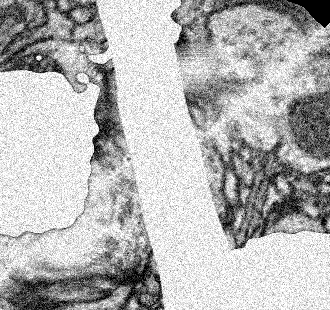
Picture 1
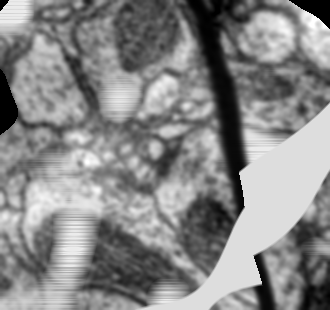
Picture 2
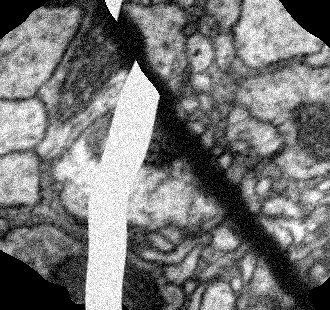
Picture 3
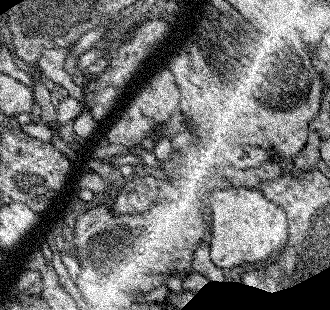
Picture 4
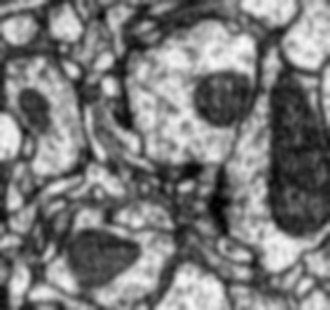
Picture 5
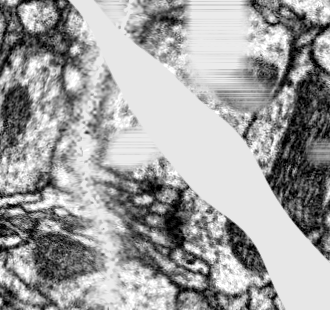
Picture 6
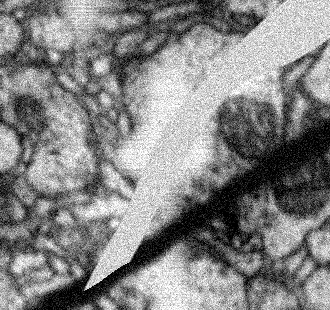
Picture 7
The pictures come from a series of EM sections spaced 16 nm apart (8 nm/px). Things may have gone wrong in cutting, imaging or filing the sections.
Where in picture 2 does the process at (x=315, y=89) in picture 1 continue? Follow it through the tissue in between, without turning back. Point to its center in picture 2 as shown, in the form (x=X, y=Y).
(x=143, y=32)

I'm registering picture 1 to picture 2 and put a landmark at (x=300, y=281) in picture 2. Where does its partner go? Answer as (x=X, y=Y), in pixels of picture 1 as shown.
(x=62, y=276)

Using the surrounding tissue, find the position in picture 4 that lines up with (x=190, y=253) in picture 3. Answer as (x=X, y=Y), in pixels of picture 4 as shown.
(x=69, y=78)

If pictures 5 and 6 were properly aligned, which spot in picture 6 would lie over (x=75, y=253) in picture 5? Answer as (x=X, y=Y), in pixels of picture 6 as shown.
(x=41, y=244)

